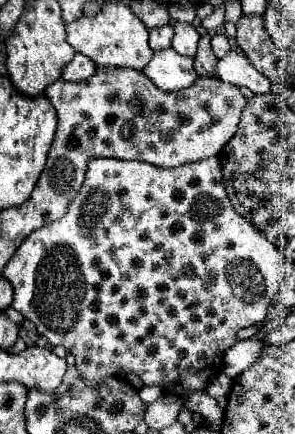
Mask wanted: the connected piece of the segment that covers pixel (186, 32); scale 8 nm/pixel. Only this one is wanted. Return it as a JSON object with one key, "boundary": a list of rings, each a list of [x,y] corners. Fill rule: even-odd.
{"boundary":[[[179,22],[175,26],[175,36],[173,36],[173,48],[183,54],[193,58],[197,54],[197,44],[199,44],[199,34],[191,24]]]}

